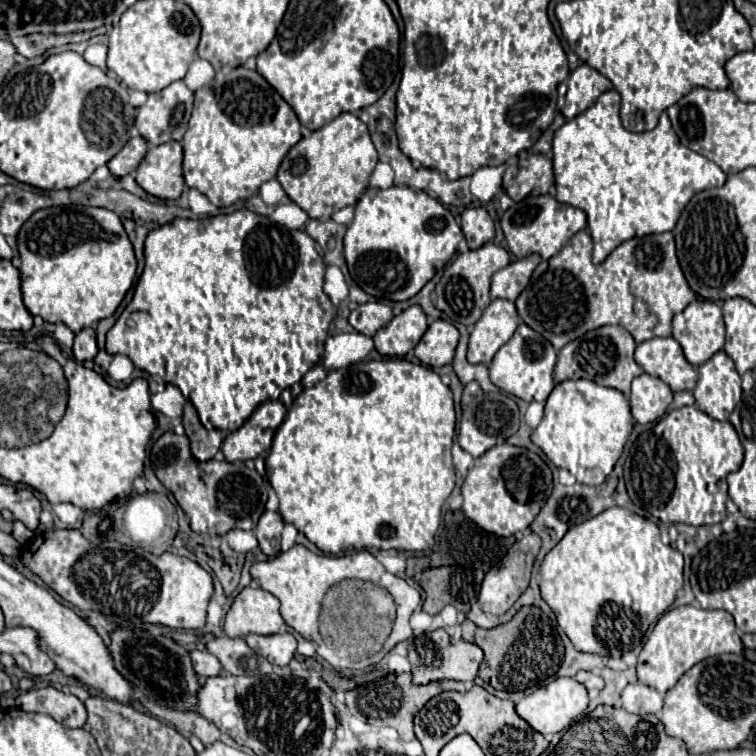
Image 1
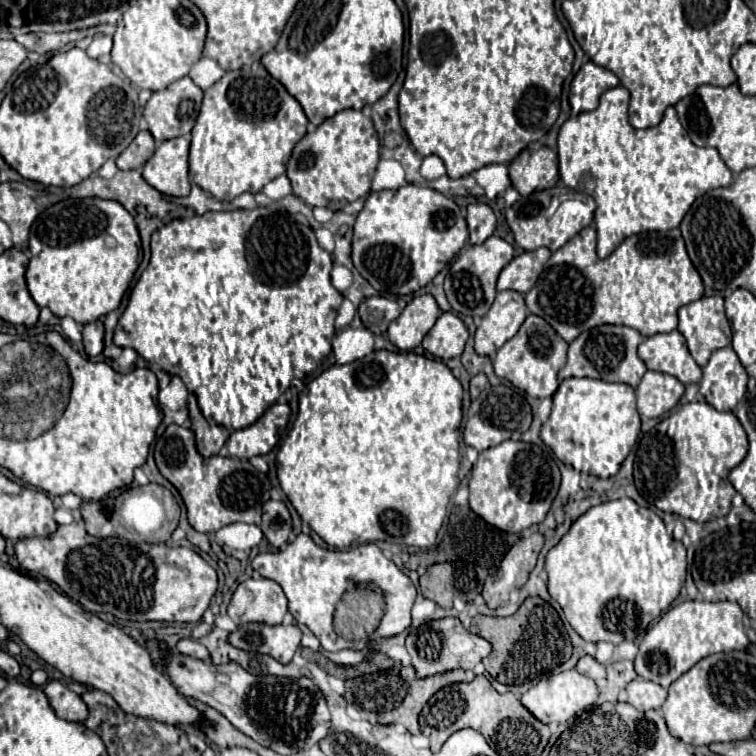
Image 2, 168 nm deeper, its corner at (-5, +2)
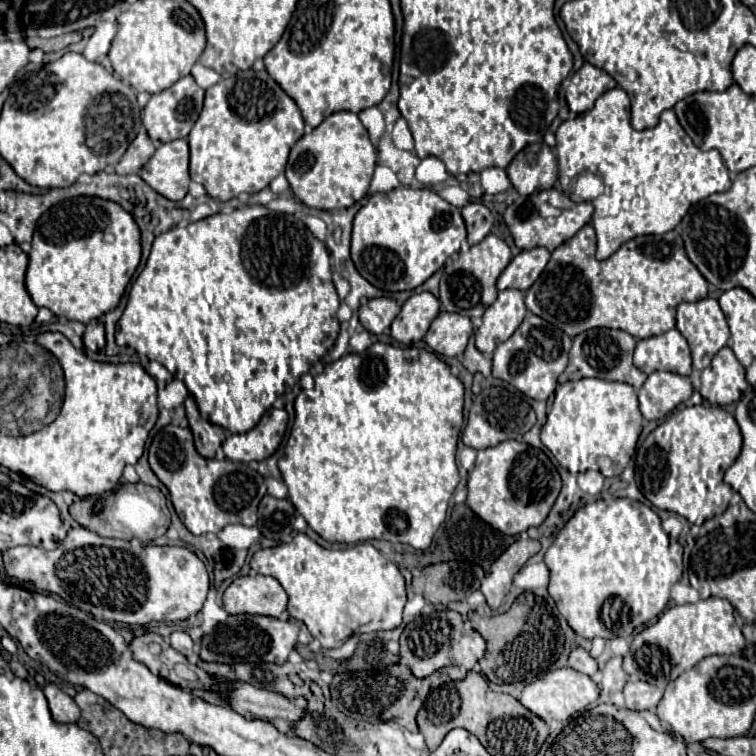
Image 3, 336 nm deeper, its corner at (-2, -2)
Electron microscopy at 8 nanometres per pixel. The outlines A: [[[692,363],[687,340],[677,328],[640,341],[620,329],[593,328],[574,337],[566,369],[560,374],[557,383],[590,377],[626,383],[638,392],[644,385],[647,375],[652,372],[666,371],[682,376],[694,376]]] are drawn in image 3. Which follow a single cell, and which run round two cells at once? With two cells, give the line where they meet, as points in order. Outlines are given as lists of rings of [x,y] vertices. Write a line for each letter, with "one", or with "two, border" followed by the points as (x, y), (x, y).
A: two, border (637, 341), (632, 353), (632, 362), (646, 375)

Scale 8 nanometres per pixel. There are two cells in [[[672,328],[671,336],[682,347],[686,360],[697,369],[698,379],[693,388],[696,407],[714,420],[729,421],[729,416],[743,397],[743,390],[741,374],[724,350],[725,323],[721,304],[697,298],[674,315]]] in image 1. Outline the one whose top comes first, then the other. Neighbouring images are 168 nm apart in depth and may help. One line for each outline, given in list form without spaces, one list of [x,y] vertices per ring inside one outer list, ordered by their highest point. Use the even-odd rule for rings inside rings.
[[[697,298],[688,304],[682,312],[674,315],[672,328],[671,336],[678,341],[686,360],[695,368],[704,364],[715,352],[724,349],[725,323],[721,304]]]
[[[722,349],[715,352],[710,359],[696,369],[698,379],[695,388],[693,388],[696,407],[714,420],[729,421],[729,416],[732,415],[734,408],[743,397],[741,374],[737,372],[734,361]]]

